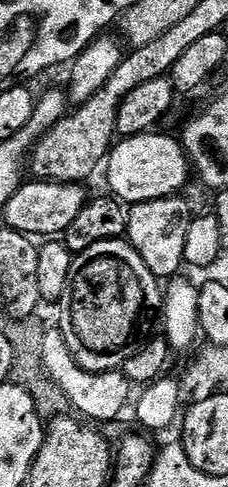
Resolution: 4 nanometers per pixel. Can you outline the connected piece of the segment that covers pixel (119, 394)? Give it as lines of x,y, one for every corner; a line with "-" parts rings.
58,327
48,328
45,332
43,366
47,368
47,374
50,375
51,381
57,383
57,387
61,387
61,391
65,391
72,410
84,418
92,417
92,419
87,418
92,422
111,421
114,417
121,416
123,408
126,407
127,400
130,399
131,392
133,392
131,382
121,371
109,373
85,371
85,367
81,367
77,363
77,359
73,359
63,338
63,333

